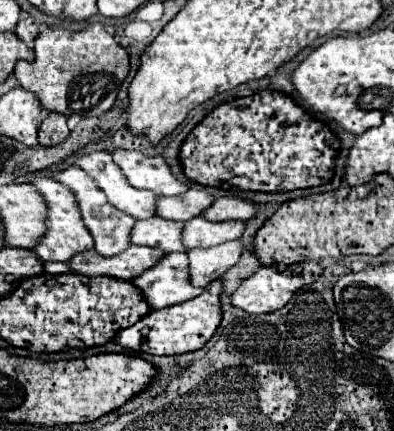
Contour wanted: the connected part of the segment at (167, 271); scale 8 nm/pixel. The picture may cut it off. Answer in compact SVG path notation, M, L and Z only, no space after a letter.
M171 252L155 268L131 280L153 310L183 304L203 292L189 282L189 258L185 252Z

